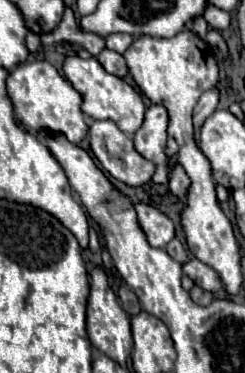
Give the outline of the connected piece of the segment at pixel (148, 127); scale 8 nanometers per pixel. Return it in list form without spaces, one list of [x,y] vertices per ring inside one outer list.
[[[152,104],[146,110],[144,124],[134,134],[134,148],[146,160],[152,160],[156,164],[156,174],[154,174],[152,182],[158,182],[158,184],[168,184],[168,176],[170,176],[168,158],[164,154],[166,126],[168,126],[168,112],[166,112],[166,108],[158,106],[158,104]]]

